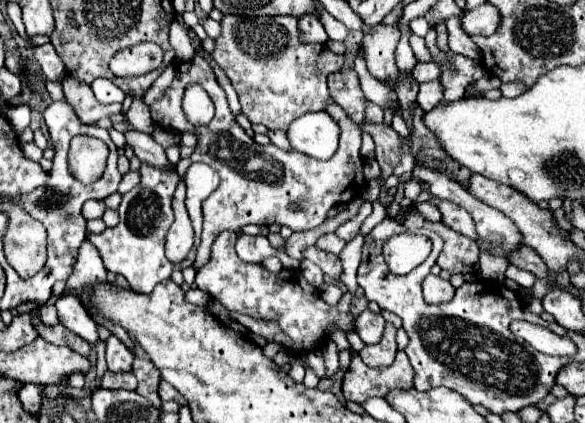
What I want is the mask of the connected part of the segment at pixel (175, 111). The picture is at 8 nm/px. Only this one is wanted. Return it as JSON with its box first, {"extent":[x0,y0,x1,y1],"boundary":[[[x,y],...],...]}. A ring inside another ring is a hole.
{"extent":[150,54,366,270],"boundary":[[[198,54],[188,62],[176,64],[176,78],[166,88],[164,96],[150,106],[150,112],[152,112],[154,124],[158,124],[162,128],[172,128],[178,132],[186,132],[186,130],[196,132],[200,138],[194,154],[176,164],[178,172],[186,170],[194,162],[204,162],[220,174],[218,190],[212,192],[202,204],[204,226],[202,226],[202,242],[198,246],[198,254],[196,254],[196,262],[194,262],[196,270],[200,270],[210,260],[212,244],[214,244],[216,236],[224,230],[236,232],[246,224],[270,226],[274,222],[278,222],[282,226],[288,226],[292,232],[306,232],[306,230],[320,226],[328,218],[328,210],[332,206],[350,202],[364,190],[364,184],[366,184],[364,172],[362,172],[364,162],[360,156],[362,130],[358,130],[358,124],[354,124],[336,102],[328,102],[324,108],[324,112],[328,112],[338,122],[338,126],[342,130],[340,146],[330,160],[316,160],[306,154],[276,148],[274,144],[260,146],[252,138],[248,138],[244,132],[238,132],[238,124],[234,122],[234,114],[228,108],[224,90],[216,82],[214,70]],[[192,82],[198,82],[208,92],[208,96],[212,98],[212,102],[216,106],[216,114],[214,114],[210,126],[200,126],[200,128],[192,126],[186,120],[186,116],[182,114],[182,94],[184,94],[186,86]],[[226,136],[228,136],[228,150],[224,144]],[[292,202],[296,202],[300,206],[300,210],[296,210],[296,212],[290,210]]]}

